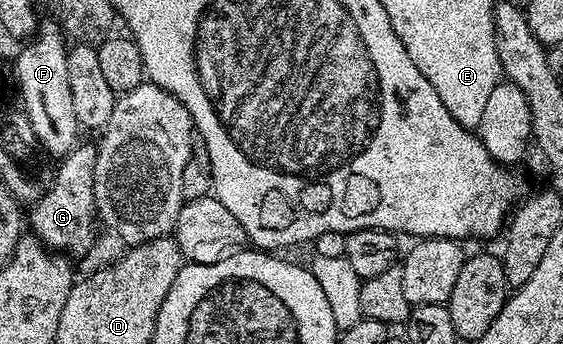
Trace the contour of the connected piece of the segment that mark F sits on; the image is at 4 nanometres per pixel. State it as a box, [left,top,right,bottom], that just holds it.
[16,19,82,157]

